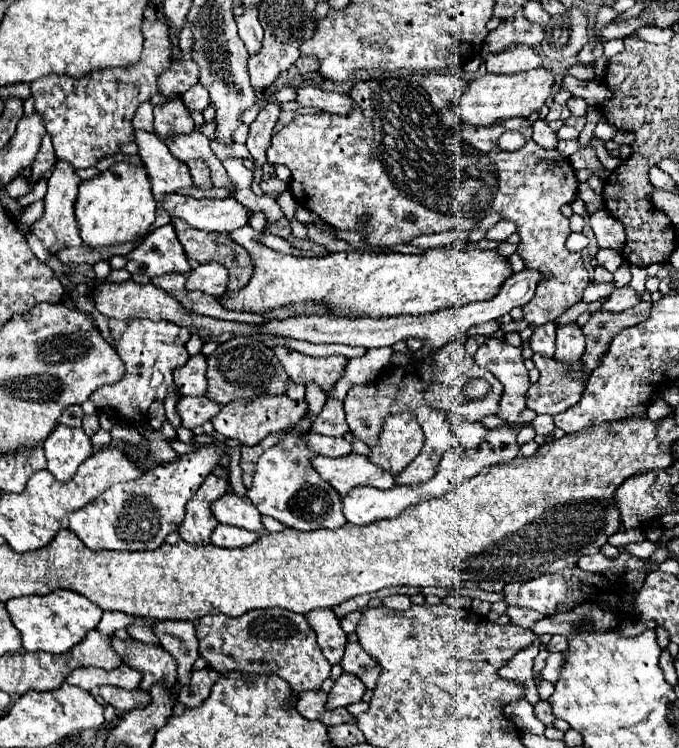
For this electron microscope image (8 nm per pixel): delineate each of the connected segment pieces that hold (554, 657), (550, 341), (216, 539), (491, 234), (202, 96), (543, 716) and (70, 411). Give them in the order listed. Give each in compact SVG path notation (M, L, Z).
M562 652L550 654L550 656L546 658L546 668L542 670L542 678L548 680L548 682L556 682L556 678L558 678L560 672L562 672L562 664L564 664L564 654L562 654Z
M548 322L534 328L534 334L530 338L530 346L534 352L540 352L548 358L554 356L554 342L556 342L556 324Z
M218 524L212 532L212 544L220 546L220 548L242 548L242 546L248 546L248 544L256 542L258 538L262 538L264 532L266 530L250 532L244 528L232 528L226 524Z
M502 220L502 222L498 222L494 228L490 228L488 230L488 234L486 234L486 238L488 240L506 240L510 234L514 234L516 232L516 224L514 222L508 222L508 220Z
M200 82L196 86L192 86L192 90L188 90L182 96L182 100L184 100L184 104L186 104L186 108L190 112L194 112L194 110L200 110L202 112L210 104L208 102L208 90L204 90L204 86L200 86Z
M536 702L534 704L534 716L544 722L546 726L550 726L554 722L554 714L552 714L552 708L548 706L548 702Z
M74 404L74 406L68 406L68 408L62 412L62 416L58 418L58 422L68 424L68 426L80 426L80 424L82 424L82 416L84 416L82 408L80 408L78 404Z

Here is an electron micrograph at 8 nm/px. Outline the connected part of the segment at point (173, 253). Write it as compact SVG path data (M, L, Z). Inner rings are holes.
M166 224L150 232L148 238L144 238L144 242L140 242L128 254L124 268L130 274L146 274L148 278L162 276L166 272L190 272L188 258L176 238L172 224Z

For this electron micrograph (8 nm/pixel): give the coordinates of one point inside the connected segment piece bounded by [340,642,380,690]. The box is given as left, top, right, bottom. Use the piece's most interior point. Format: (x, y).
(357, 661)

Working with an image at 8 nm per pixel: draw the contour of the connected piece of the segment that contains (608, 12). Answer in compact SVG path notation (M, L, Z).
M602 6L598 12L598 18L596 18L596 32L600 32L600 28L606 26L608 22L612 22L614 18L618 18L618 12L610 6Z

